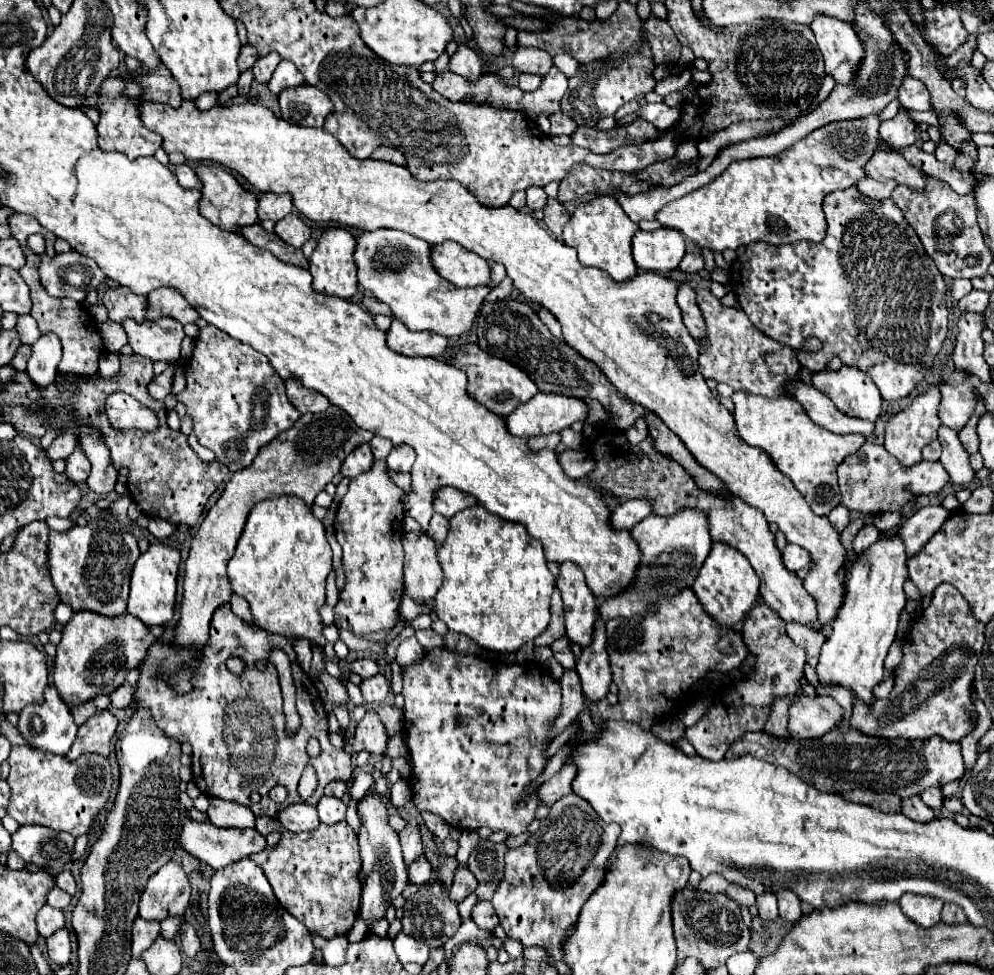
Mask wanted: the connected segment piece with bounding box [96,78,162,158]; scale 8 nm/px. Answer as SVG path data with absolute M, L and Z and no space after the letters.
M108 78L102 88L100 88L100 122L98 122L98 146L106 152L110 150L118 150L124 152L128 158L140 158L140 156L152 156L160 144L162 144L162 136L156 132L148 132L144 128L144 124L138 118L136 112L136 104L132 104L132 100L122 96L124 92L124 80L122 78Z

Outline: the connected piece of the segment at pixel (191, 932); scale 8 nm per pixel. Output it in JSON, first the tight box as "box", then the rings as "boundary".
{"box":[180,922,200,958],"boundary":[[[182,922],[180,924],[180,946],[182,946],[182,952],[188,956],[188,958],[194,958],[198,952],[200,952],[200,938],[196,936],[196,930],[190,922]]]}

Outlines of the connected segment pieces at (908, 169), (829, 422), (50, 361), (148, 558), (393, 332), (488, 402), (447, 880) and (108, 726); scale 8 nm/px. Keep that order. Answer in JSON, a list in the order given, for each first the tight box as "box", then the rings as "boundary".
[{"box":[864,150,924,190],"boundary":[[[876,150],[872,158],[866,162],[864,172],[868,178],[886,182],[886,180],[896,180],[898,184],[908,184],[916,190],[924,188],[924,172],[910,162],[906,162],[898,152],[886,152],[886,150]]]},{"box":[790,382,874,438],"boundary":[[[792,382],[790,392],[818,426],[824,426],[834,434],[862,434],[864,438],[870,438],[874,434],[872,422],[844,416],[840,410],[836,410],[832,400],[828,400],[828,396],[824,396],[814,386],[808,386],[804,382]]]},{"box":[26,332,62,386],"boundary":[[[52,332],[42,334],[36,340],[36,344],[32,344],[32,356],[26,368],[28,376],[40,386],[48,386],[58,372],[60,356],[62,356],[60,338],[52,336]]]},{"box":[128,544,180,626],"boundary":[[[150,544],[150,548],[140,554],[134,564],[132,580],[130,580],[130,598],[128,598],[128,612],[140,618],[146,626],[166,624],[174,616],[176,608],[176,582],[178,582],[178,568],[180,568],[180,552],[170,544]]]},{"box":[388,318,448,358],"boundary":[[[394,318],[388,330],[388,346],[404,356],[440,358],[448,346],[448,340],[444,336],[436,336],[434,332],[408,332],[408,328]]]},{"box":[452,344,538,416],"boundary":[[[466,344],[456,354],[452,364],[468,374],[468,394],[474,396],[480,404],[484,404],[486,408],[490,408],[492,412],[496,412],[500,416],[512,414],[520,404],[528,402],[530,398],[534,398],[538,394],[536,384],[524,372],[520,372],[520,368],[508,364],[502,358],[490,356],[488,352],[480,350],[478,344]]]},{"box":[402,858,462,948],"boundary":[[[448,858],[446,864],[438,870],[438,880],[430,880],[424,888],[420,888],[416,894],[408,896],[404,908],[404,918],[402,918],[402,930],[408,932],[410,936],[416,936],[430,948],[440,948],[448,938],[456,934],[456,930],[462,924],[462,918],[458,914],[458,904],[450,900],[450,886],[452,886],[452,876],[456,870],[458,862],[456,858]]]},{"box":[66,710,118,760],"boundary":[[[102,710],[98,714],[94,714],[92,718],[88,718],[80,730],[78,736],[70,748],[70,752],[66,754],[68,758],[76,760],[82,754],[88,752],[96,752],[102,756],[110,754],[110,744],[112,744],[112,736],[118,728],[118,720],[114,714],[110,714],[108,710]]]}]

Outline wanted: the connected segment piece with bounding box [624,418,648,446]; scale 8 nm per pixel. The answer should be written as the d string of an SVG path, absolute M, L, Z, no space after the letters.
M640 418L632 428L628 428L626 432L626 440L630 442L630 446L638 446L640 440L644 440L648 436L648 430L646 430L646 422Z

